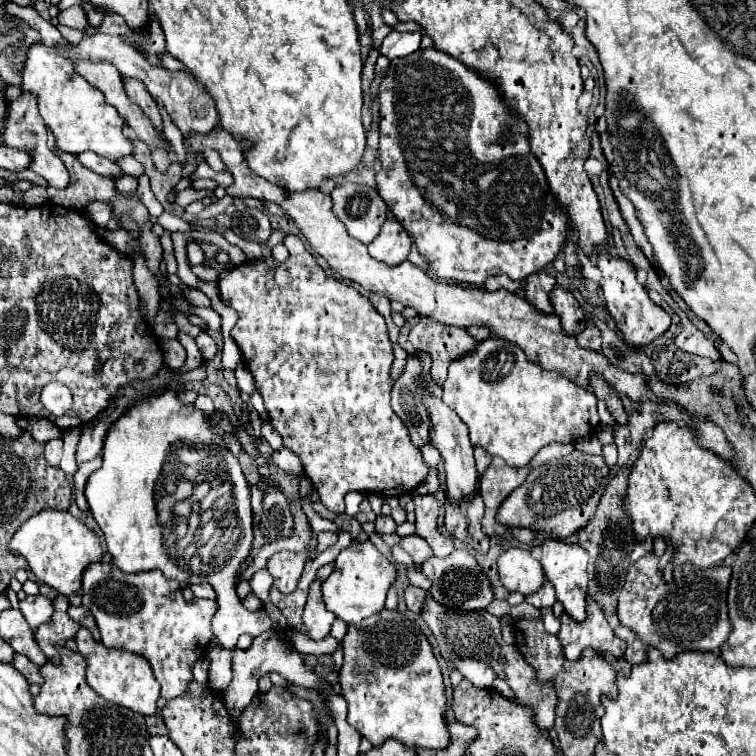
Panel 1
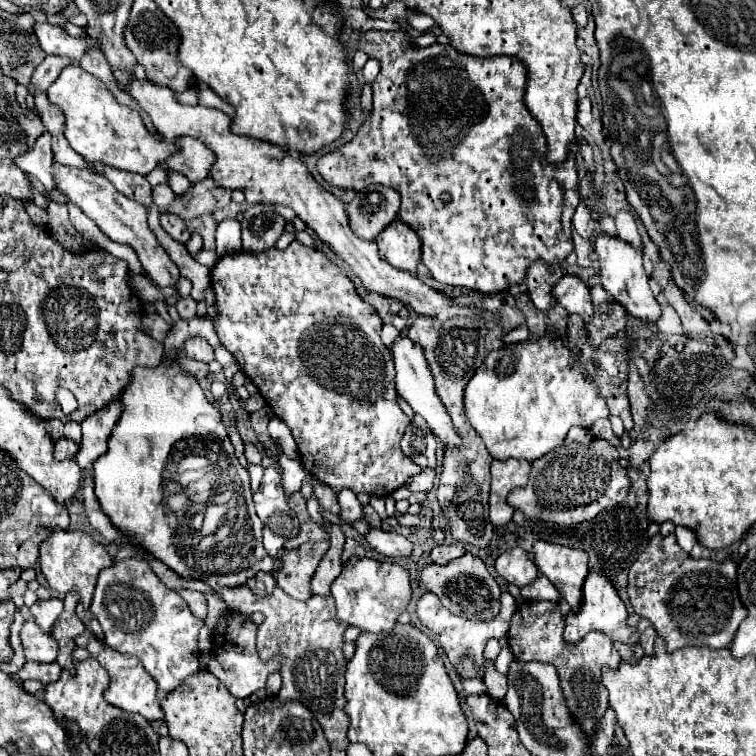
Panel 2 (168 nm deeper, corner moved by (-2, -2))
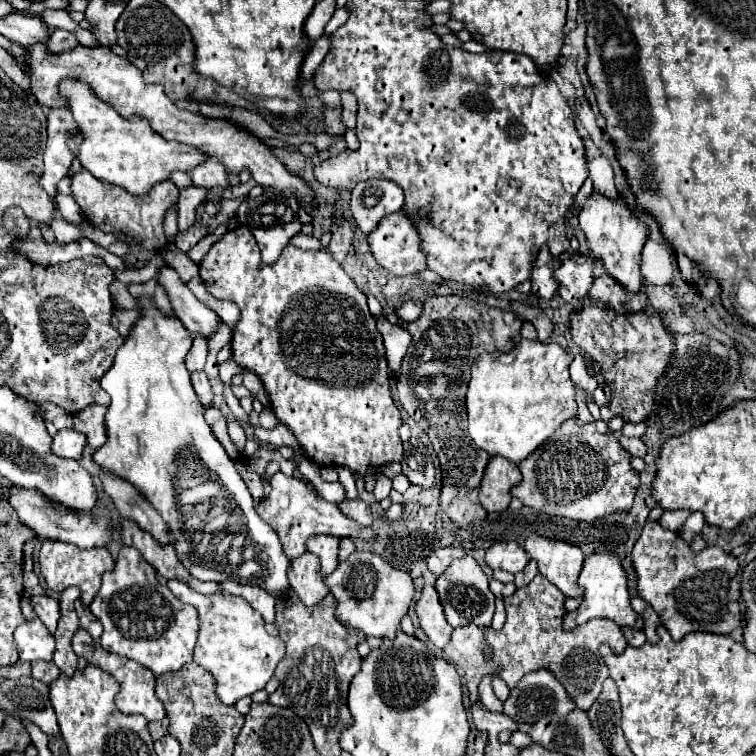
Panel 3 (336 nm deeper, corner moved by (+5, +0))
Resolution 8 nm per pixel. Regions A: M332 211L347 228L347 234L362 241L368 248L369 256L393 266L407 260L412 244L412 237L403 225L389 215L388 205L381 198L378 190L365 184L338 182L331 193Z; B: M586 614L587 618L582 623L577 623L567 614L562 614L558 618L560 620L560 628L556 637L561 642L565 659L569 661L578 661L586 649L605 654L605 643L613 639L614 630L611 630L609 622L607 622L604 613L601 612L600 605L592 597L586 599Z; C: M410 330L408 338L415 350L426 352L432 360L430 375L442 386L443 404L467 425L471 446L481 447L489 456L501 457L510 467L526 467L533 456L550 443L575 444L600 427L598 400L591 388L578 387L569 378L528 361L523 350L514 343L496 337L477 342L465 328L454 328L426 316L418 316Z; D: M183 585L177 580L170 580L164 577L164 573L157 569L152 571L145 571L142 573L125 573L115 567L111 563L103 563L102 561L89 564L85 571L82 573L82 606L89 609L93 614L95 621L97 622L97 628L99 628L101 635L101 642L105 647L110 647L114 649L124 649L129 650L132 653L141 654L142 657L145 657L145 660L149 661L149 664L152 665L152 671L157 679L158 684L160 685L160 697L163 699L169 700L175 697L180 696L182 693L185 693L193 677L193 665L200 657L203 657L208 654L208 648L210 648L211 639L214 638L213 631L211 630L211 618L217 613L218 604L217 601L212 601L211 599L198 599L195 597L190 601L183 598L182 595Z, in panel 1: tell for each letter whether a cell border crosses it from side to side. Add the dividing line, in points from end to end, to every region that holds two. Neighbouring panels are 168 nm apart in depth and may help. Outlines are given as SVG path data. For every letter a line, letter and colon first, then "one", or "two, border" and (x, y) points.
A: two, border (390, 216), (380, 226), (377, 236), (366, 245)
B: one
C: two, border (478, 342), (470, 351), (453, 359), (448, 364), (447, 374), (441, 383), (442, 385)
D: one

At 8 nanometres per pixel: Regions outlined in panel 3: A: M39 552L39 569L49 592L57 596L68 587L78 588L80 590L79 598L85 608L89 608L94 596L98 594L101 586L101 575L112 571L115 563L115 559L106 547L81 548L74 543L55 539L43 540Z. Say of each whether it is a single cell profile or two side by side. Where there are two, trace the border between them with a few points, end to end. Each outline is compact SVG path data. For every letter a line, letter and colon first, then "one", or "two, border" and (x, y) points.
A: one

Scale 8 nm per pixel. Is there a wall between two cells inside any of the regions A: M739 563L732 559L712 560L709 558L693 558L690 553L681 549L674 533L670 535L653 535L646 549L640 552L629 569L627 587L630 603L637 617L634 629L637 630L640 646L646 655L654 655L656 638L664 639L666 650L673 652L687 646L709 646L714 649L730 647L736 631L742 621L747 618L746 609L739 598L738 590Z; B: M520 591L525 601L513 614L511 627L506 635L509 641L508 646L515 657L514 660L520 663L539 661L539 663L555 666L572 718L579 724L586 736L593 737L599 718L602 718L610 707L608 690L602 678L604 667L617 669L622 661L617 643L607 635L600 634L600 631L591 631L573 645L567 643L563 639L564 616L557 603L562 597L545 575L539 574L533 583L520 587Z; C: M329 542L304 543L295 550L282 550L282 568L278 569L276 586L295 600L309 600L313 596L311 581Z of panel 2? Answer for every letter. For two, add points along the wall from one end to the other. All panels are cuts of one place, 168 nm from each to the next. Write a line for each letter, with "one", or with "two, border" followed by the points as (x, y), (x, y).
A: two, border (641, 617), (650, 623), (658, 637)
B: two, border (525, 601), (535, 599), (556, 602)
C: one

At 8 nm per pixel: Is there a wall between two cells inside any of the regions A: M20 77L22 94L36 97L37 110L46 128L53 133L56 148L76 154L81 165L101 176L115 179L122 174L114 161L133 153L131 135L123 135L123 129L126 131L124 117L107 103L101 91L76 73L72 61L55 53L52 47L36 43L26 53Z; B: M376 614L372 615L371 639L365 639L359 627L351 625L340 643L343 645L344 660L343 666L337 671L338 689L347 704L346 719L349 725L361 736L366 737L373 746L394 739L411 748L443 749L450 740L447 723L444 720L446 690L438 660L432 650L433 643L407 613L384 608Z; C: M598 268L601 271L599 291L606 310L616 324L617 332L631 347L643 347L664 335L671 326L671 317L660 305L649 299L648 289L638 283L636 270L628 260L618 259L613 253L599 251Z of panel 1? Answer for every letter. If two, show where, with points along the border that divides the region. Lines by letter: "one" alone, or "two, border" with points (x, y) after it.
A: two, border (76, 154), (84, 150), (93, 150), (113, 161)
B: one
C: one

